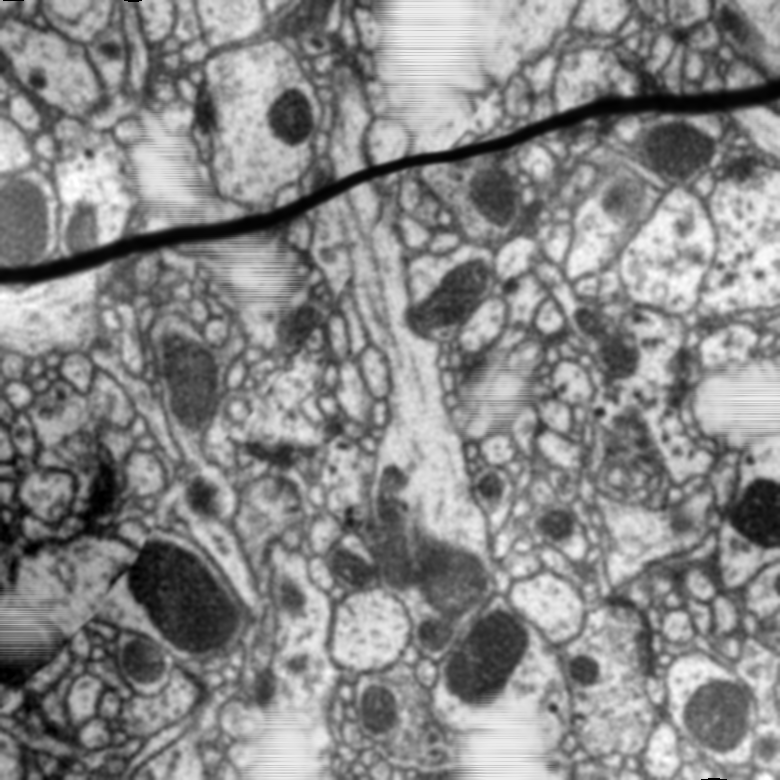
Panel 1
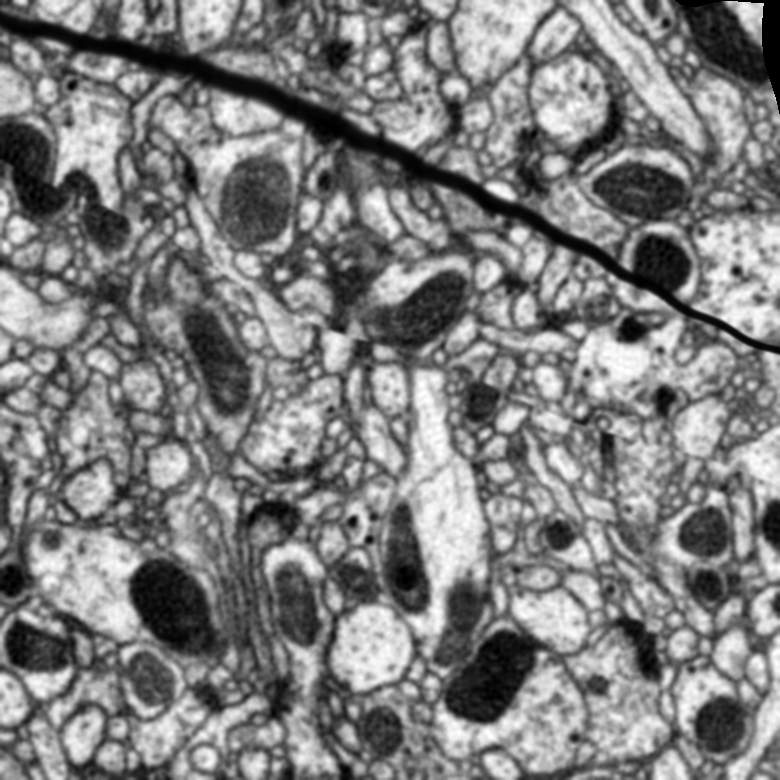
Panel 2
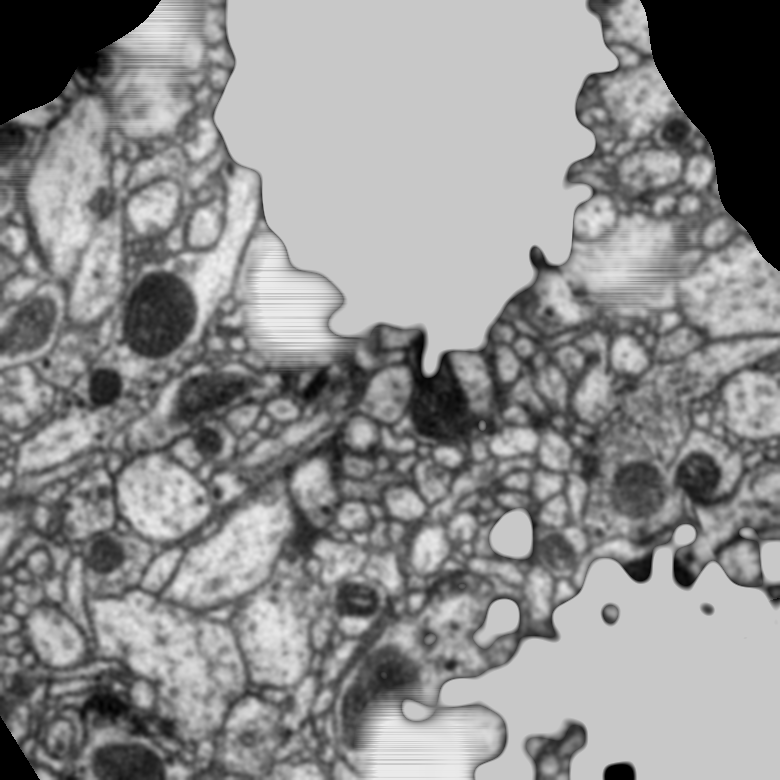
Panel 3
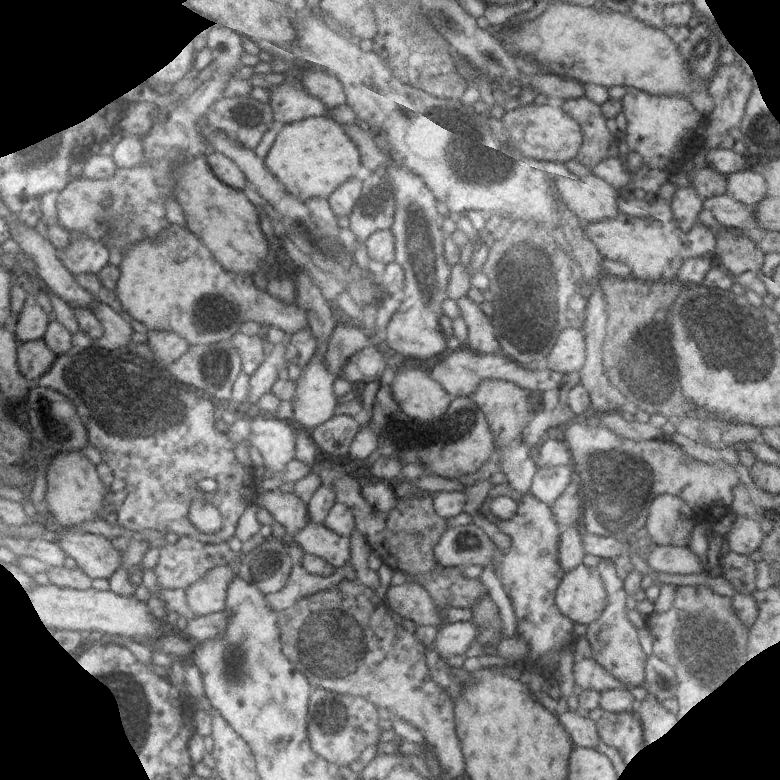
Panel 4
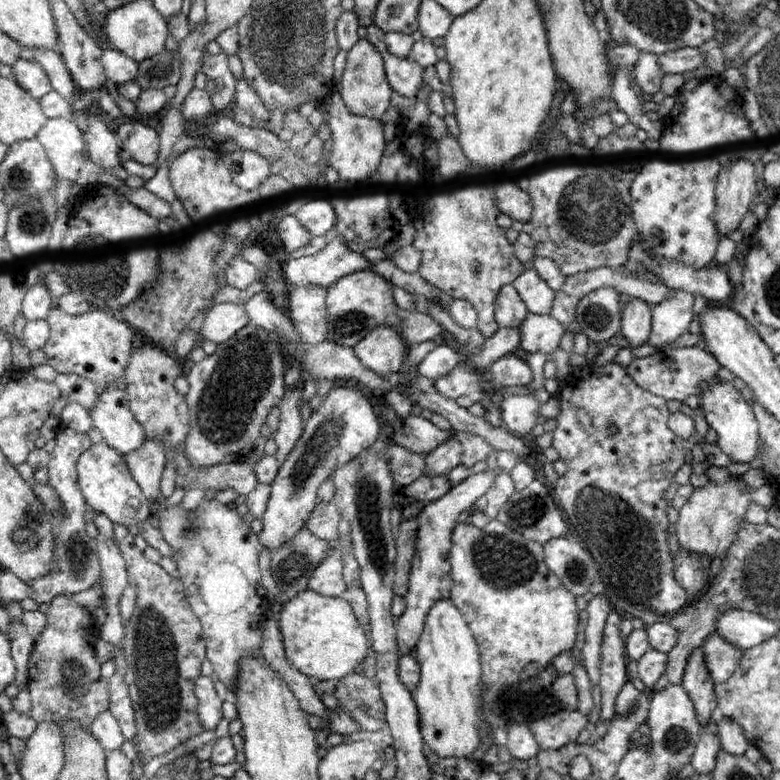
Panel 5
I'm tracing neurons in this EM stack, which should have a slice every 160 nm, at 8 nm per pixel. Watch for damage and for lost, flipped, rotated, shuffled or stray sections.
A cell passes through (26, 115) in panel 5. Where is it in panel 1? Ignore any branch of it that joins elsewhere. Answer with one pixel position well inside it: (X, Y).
(7, 149)

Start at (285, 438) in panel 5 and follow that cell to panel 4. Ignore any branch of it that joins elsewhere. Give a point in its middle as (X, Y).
(480, 338)

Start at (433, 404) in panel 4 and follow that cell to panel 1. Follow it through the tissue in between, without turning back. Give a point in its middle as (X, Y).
(376, 372)

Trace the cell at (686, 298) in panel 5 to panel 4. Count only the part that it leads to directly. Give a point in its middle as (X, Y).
(206, 595)

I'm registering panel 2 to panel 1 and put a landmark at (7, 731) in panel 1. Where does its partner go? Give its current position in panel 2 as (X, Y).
(14, 752)

